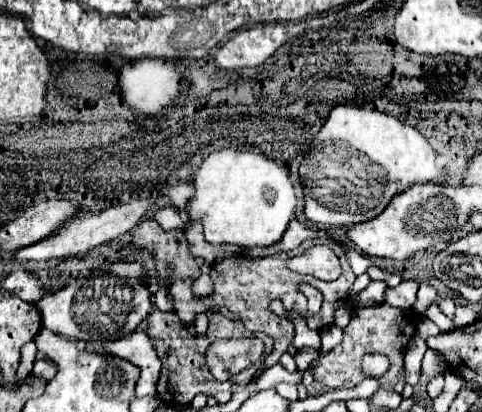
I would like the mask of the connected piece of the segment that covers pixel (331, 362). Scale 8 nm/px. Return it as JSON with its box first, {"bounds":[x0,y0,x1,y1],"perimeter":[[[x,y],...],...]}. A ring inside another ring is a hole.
{"bounds":[311,303,419,389],"perimeter":[[[377,303],[371,307],[359,307],[351,315],[351,323],[345,327],[343,341],[333,347],[327,355],[315,359],[311,363],[315,381],[325,383],[329,389],[351,389],[363,381],[361,371],[361,359],[367,353],[381,353],[389,359],[389,385],[395,383],[403,369],[403,355],[407,351],[407,345],[411,337],[415,335],[419,315],[415,311],[403,311],[397,307],[391,307],[387,303]]]}

